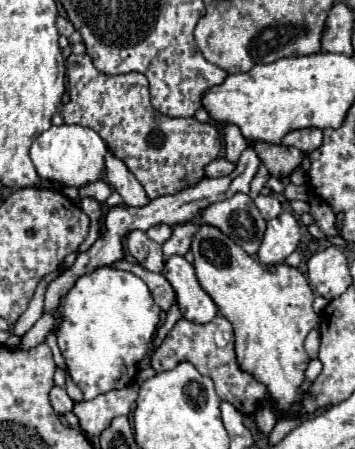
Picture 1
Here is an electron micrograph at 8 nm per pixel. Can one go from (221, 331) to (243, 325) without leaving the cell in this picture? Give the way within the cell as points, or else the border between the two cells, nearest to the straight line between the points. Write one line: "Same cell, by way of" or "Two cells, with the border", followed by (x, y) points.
Two cells, with the border (218, 315), (227, 318), (233, 325), (234, 349), (239, 368), (253, 376), (257, 382), (264, 384), (268, 398)

